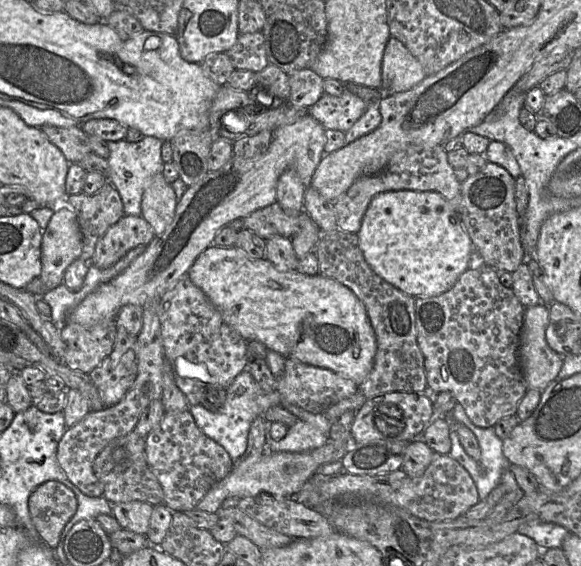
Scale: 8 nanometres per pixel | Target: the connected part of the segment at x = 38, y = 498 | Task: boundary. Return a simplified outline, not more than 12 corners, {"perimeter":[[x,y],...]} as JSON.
{"perimeter":[[61,482],[30,494],[38,541],[54,550],[77,499]]}

